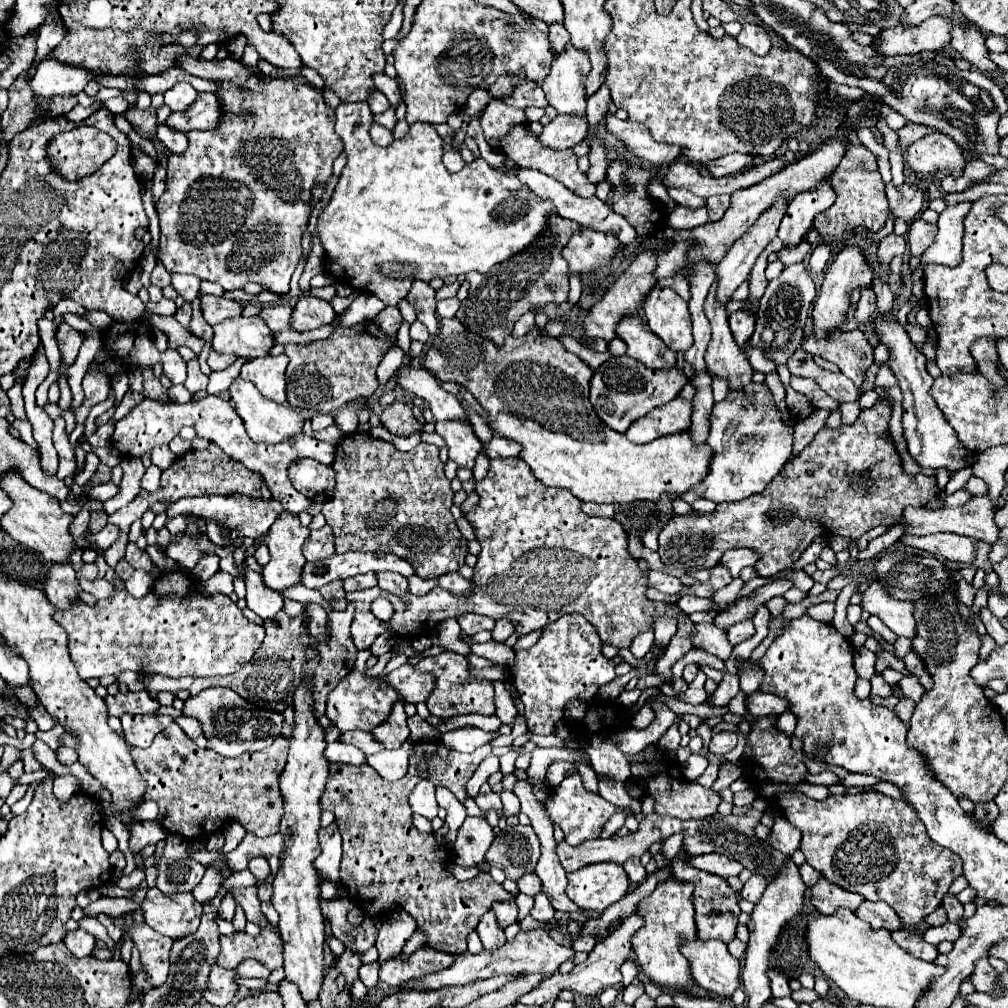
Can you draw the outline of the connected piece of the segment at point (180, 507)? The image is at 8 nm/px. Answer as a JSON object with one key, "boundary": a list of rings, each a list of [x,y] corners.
{"boundary":[[[234,493],[234,495],[202,495],[202,497],[184,497],[178,499],[176,503],[172,503],[168,507],[168,517],[176,517],[182,515],[186,511],[192,511],[194,515],[200,517],[208,517],[212,519],[218,527],[226,527],[226,531],[238,531],[240,537],[250,537],[254,541],[258,541],[274,523],[274,519],[284,511],[282,503],[274,501],[274,499],[252,499],[248,495],[242,493]]]}

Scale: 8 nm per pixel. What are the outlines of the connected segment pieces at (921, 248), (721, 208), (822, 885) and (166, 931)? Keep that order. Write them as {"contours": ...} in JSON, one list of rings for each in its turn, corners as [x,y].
{"contours":[[[[915,219],[908,229],[908,245],[911,256],[921,257],[932,244],[937,233],[937,225]]],[[[716,195],[706,199],[706,207],[708,207],[708,221],[720,221],[726,213],[730,205],[730,195]]],[[[818,879],[818,883],[810,889],[810,903],[814,905],[816,911],[830,915],[834,913],[838,907],[846,907],[850,911],[854,911],[854,907],[858,907],[858,903],[862,903],[864,899],[860,895],[854,895],[826,879]]],[[[156,887],[148,889],[142,901],[142,913],[146,923],[170,939],[182,939],[194,933],[200,925],[202,905],[192,893],[162,895]]]]}

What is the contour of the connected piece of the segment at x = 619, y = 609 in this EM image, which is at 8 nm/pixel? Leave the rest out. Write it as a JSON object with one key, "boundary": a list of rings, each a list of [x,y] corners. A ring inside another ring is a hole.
{"boundary":[[[518,457],[492,459],[488,475],[476,483],[476,493],[480,503],[462,513],[474,527],[474,535],[482,547],[472,577],[474,591],[468,597],[440,587],[434,587],[424,597],[412,595],[410,591],[398,597],[380,587],[348,591],[346,601],[354,603],[356,609],[352,639],[358,651],[370,649],[374,639],[386,631],[396,637],[416,637],[418,625],[434,631],[440,621],[460,617],[462,613],[486,615],[494,621],[506,617],[512,621],[516,635],[524,637],[574,611],[586,617],[602,643],[624,649],[630,647],[638,633],[652,631],[658,617],[672,617],[678,619],[678,631],[656,663],[658,673],[670,681],[670,667],[692,649],[690,639],[686,639],[686,629],[690,631],[692,621],[676,605],[646,599],[646,577],[638,561],[630,557],[626,547],[628,537],[618,521],[586,515],[580,509],[582,501],[566,489],[542,487],[530,467]],[[380,595],[388,597],[396,607],[388,623],[378,621],[370,613],[372,601]]]}

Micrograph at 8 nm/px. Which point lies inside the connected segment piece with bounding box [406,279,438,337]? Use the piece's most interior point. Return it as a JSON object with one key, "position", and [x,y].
{"position":[421,295]}

